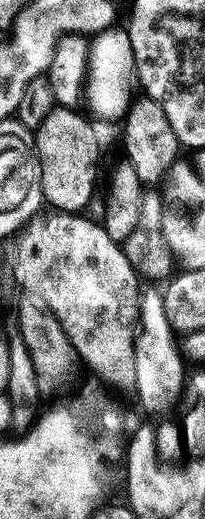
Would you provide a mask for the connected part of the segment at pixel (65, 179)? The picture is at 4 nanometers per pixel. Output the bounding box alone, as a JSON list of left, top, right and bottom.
[33,106,98,214]

